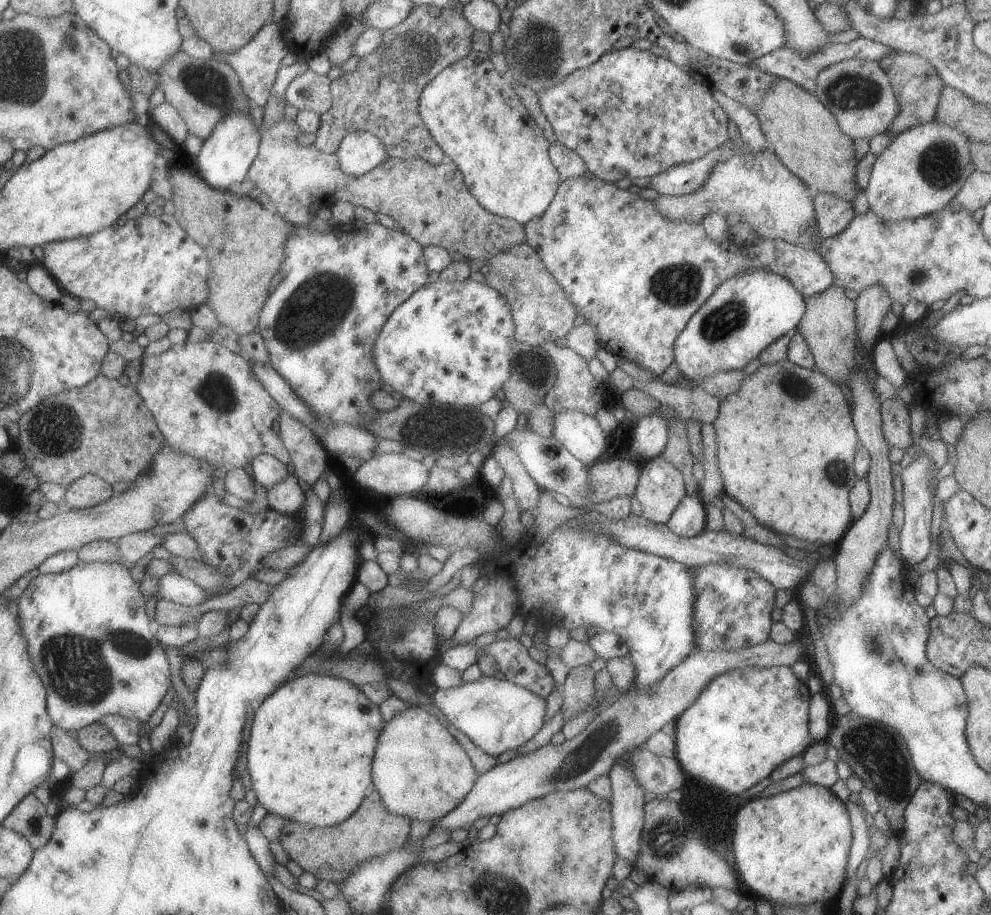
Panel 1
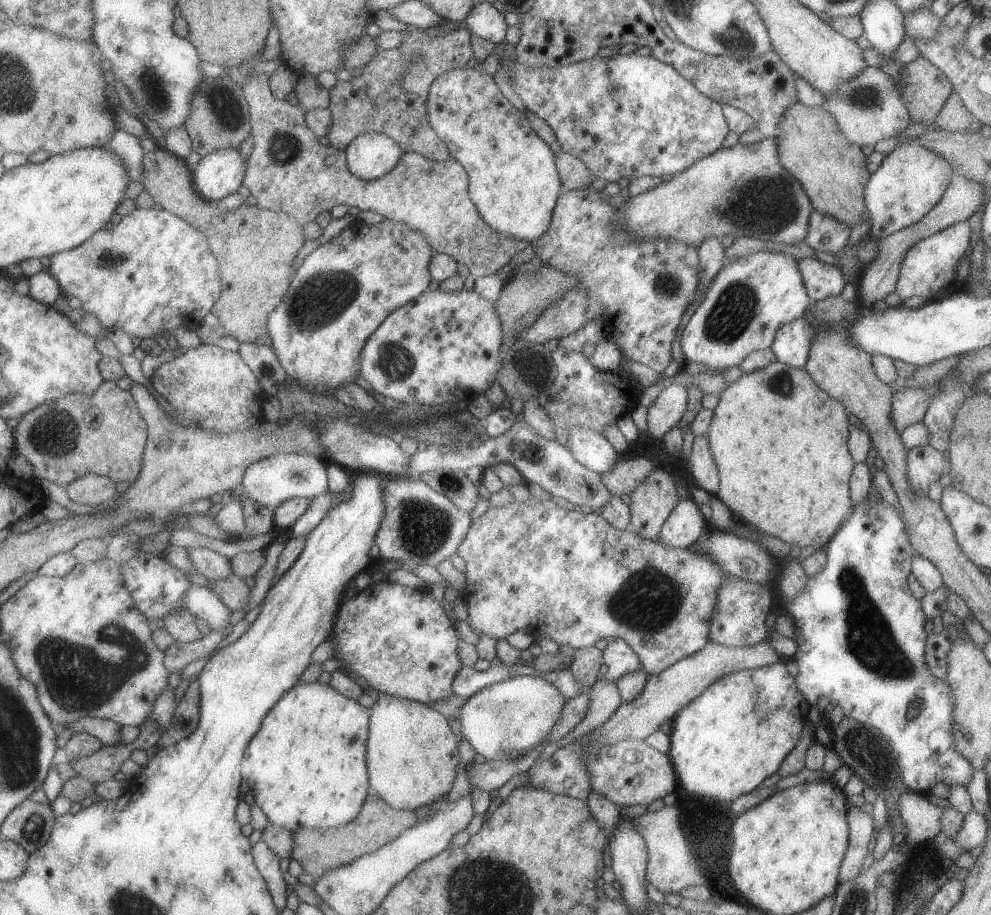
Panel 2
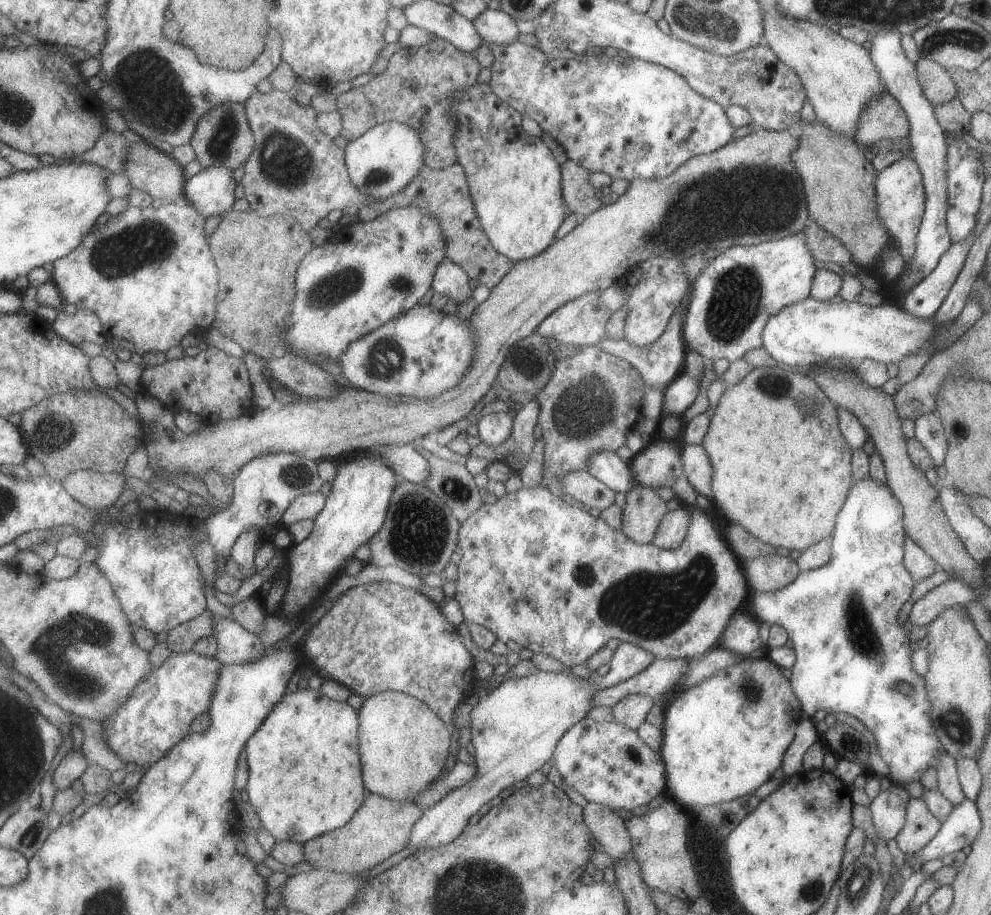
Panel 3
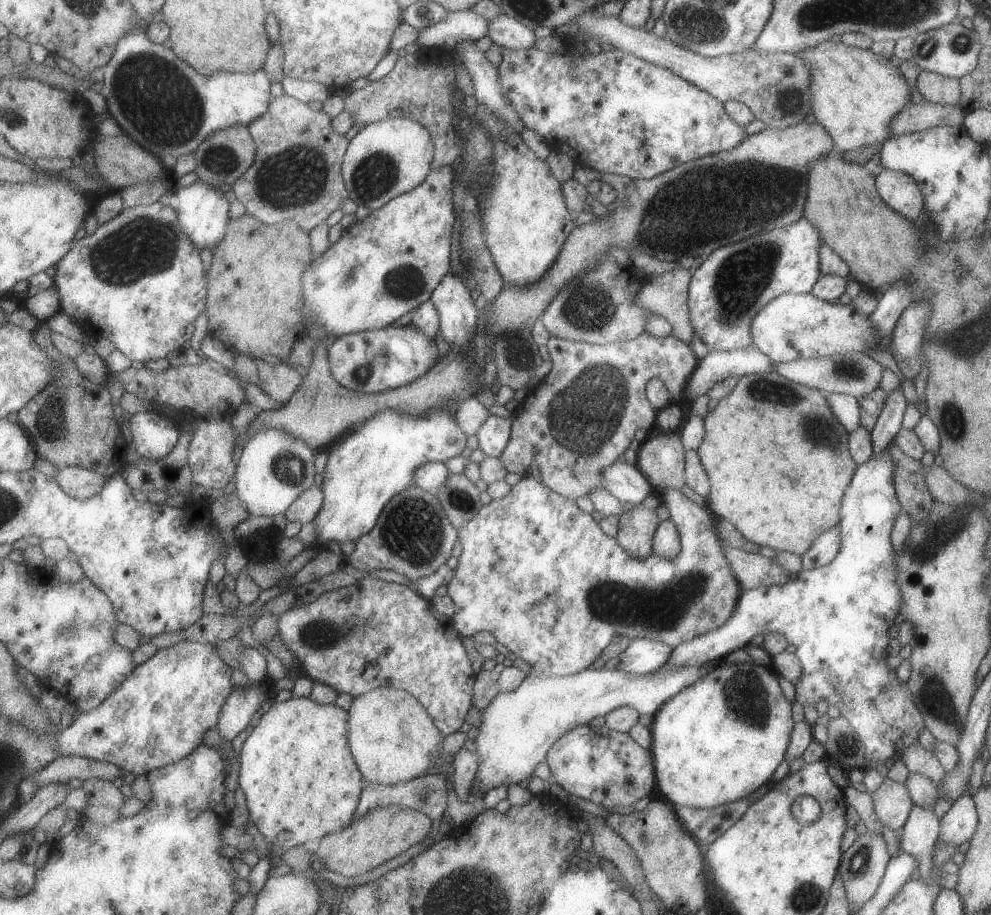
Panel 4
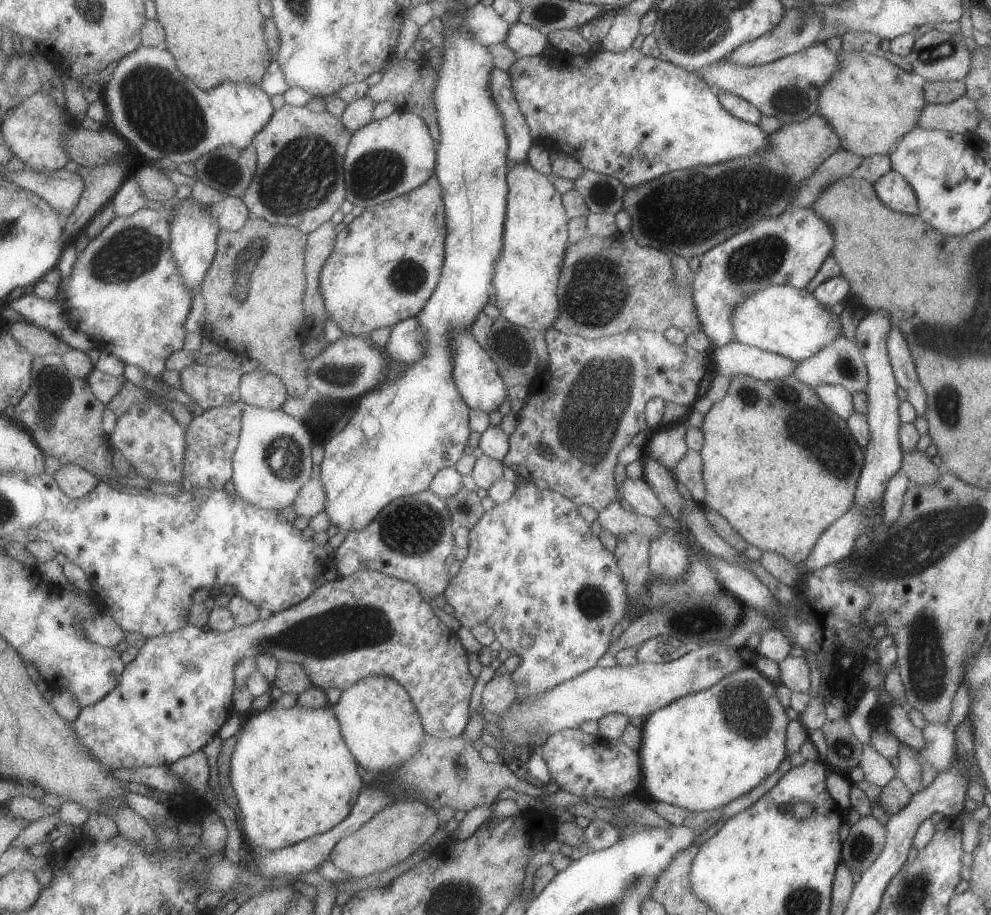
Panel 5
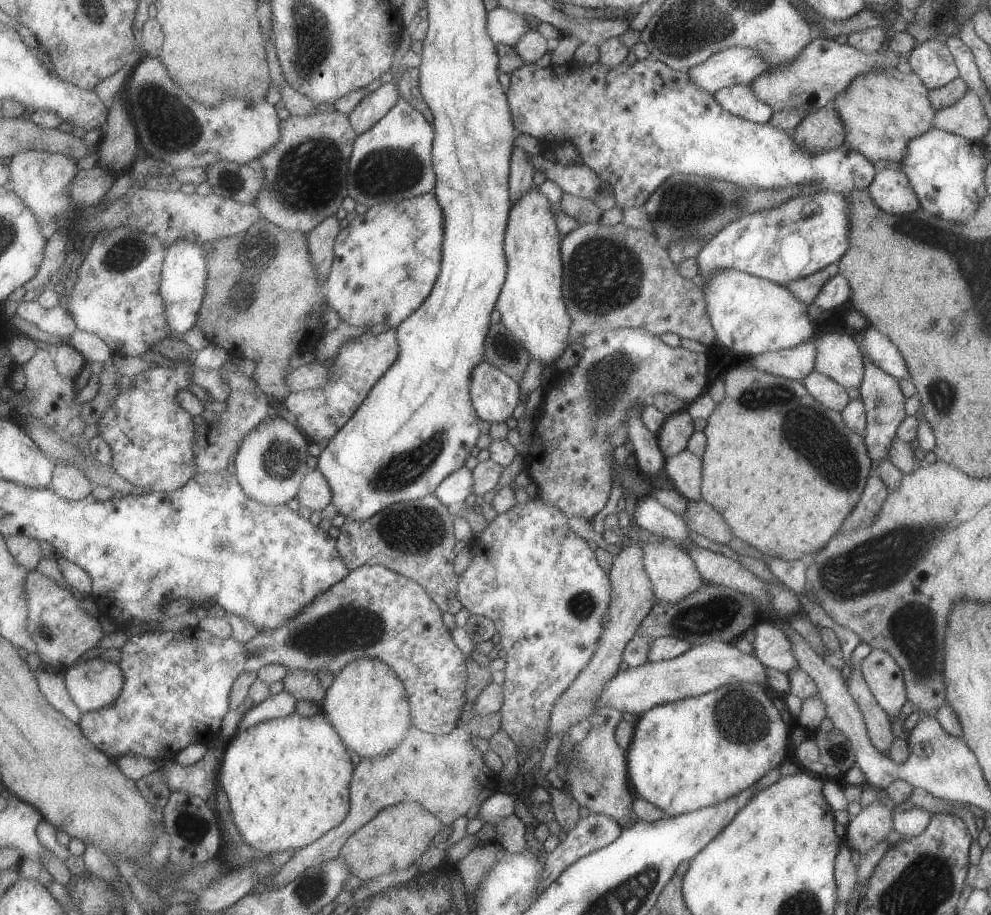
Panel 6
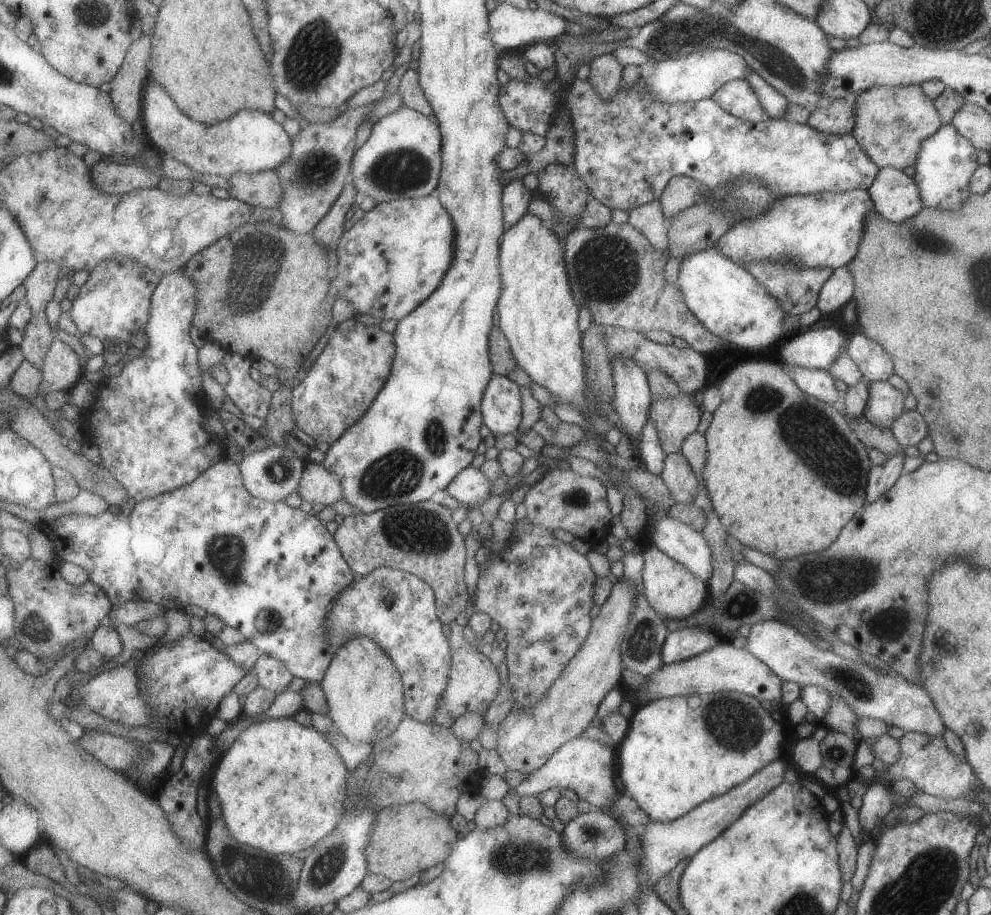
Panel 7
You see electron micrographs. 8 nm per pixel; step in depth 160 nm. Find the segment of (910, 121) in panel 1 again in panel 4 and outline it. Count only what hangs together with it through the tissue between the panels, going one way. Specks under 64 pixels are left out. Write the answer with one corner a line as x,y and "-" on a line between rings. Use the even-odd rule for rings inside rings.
921,70
915,86
923,99
931,103
954,106
961,101
962,94
957,79

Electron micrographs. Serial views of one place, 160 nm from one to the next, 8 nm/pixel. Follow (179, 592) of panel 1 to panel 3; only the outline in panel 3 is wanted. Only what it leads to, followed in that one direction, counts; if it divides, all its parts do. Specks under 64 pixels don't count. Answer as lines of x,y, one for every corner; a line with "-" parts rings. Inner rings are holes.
212,614
214,635
219,641
218,653
214,656
223,665
245,664
262,657
266,653
263,640
254,632
247,630
234,618

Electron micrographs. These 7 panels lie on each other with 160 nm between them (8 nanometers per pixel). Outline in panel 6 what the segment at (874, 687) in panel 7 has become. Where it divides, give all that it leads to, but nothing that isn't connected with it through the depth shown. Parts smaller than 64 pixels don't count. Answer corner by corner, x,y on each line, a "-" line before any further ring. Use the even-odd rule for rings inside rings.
758,619
753,628
755,637
751,644
752,652
765,668
787,674
792,668
798,667
789,639
775,623

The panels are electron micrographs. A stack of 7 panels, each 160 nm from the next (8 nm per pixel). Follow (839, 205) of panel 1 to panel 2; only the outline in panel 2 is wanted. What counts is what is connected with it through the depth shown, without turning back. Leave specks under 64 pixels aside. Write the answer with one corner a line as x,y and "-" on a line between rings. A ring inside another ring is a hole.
813,209
804,241
812,250
830,252
834,256
847,244
849,232
850,228
846,224

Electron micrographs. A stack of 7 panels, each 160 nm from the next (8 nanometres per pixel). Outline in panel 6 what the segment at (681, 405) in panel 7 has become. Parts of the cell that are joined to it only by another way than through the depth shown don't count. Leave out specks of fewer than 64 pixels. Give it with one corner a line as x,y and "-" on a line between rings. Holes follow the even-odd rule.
686,408
666,417
656,434
656,440
662,455
665,458
672,457
685,449
693,431
692,419
687,414

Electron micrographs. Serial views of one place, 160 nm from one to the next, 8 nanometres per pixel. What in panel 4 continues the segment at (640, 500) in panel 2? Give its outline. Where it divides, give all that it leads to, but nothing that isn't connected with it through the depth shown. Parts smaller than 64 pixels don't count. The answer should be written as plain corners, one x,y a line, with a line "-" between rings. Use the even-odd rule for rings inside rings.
635,504
618,517
616,543
632,558
647,558
652,555
652,537
659,522
654,510

